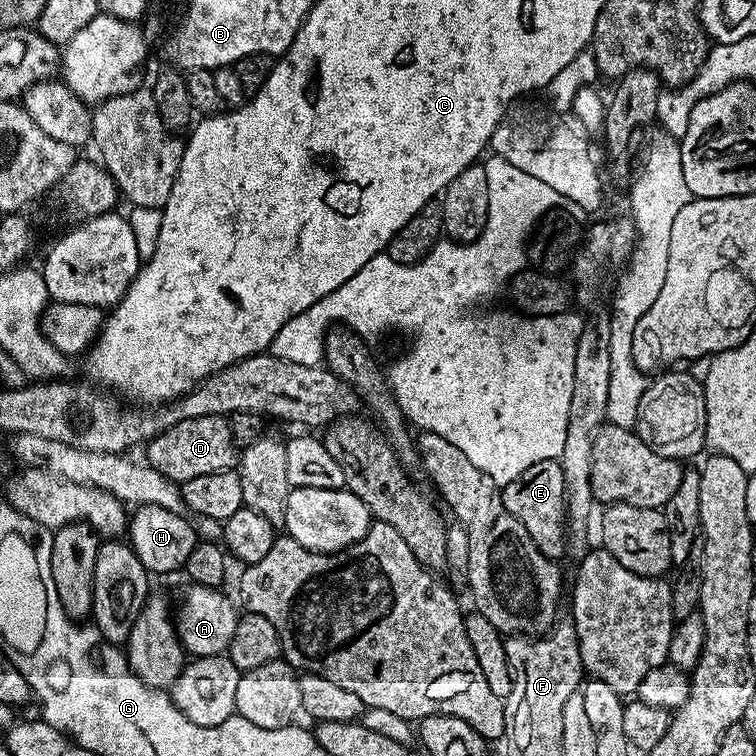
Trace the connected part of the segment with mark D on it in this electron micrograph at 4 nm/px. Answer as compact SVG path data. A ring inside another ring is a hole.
M199 416L189 420L177 420L177 424L169 432L151 437L152 453L146 457L151 467L173 482L183 482L190 478L198 478L201 474L231 472L239 465L242 452L229 424L229 417Z

